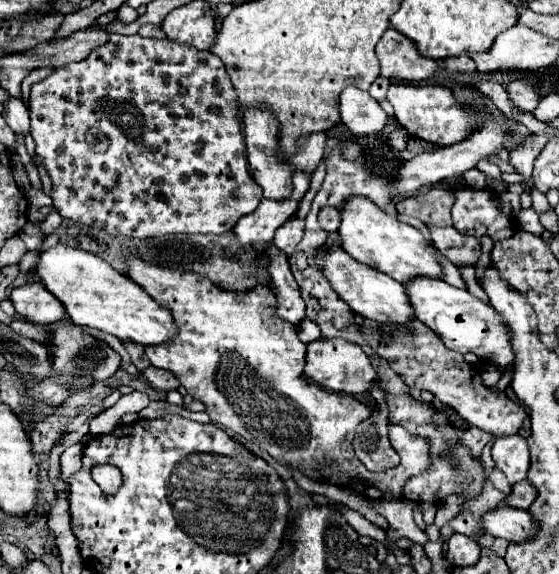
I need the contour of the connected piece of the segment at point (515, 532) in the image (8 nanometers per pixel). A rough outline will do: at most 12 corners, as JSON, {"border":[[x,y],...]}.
{"border":[[528,510],[486,512],[482,528],[516,544],[538,532]]}

